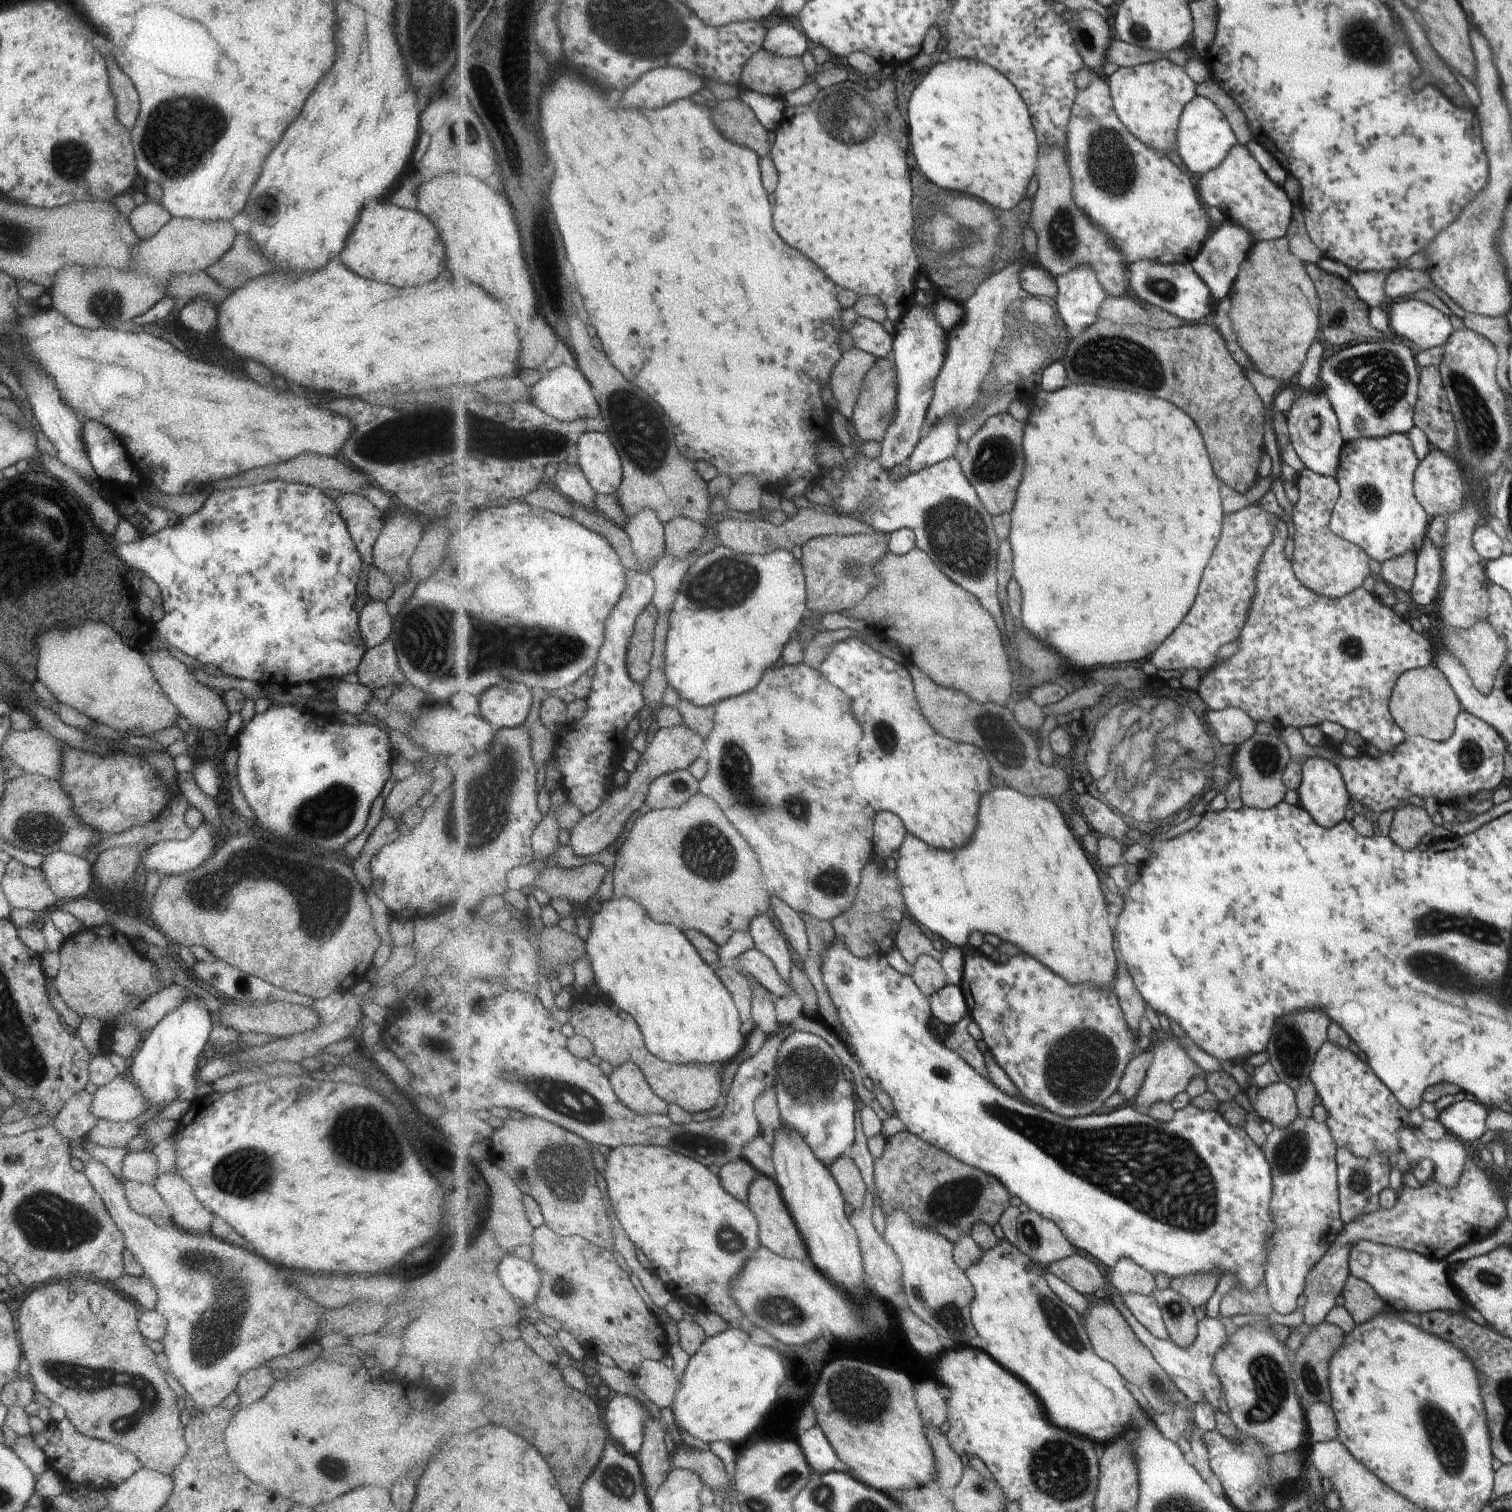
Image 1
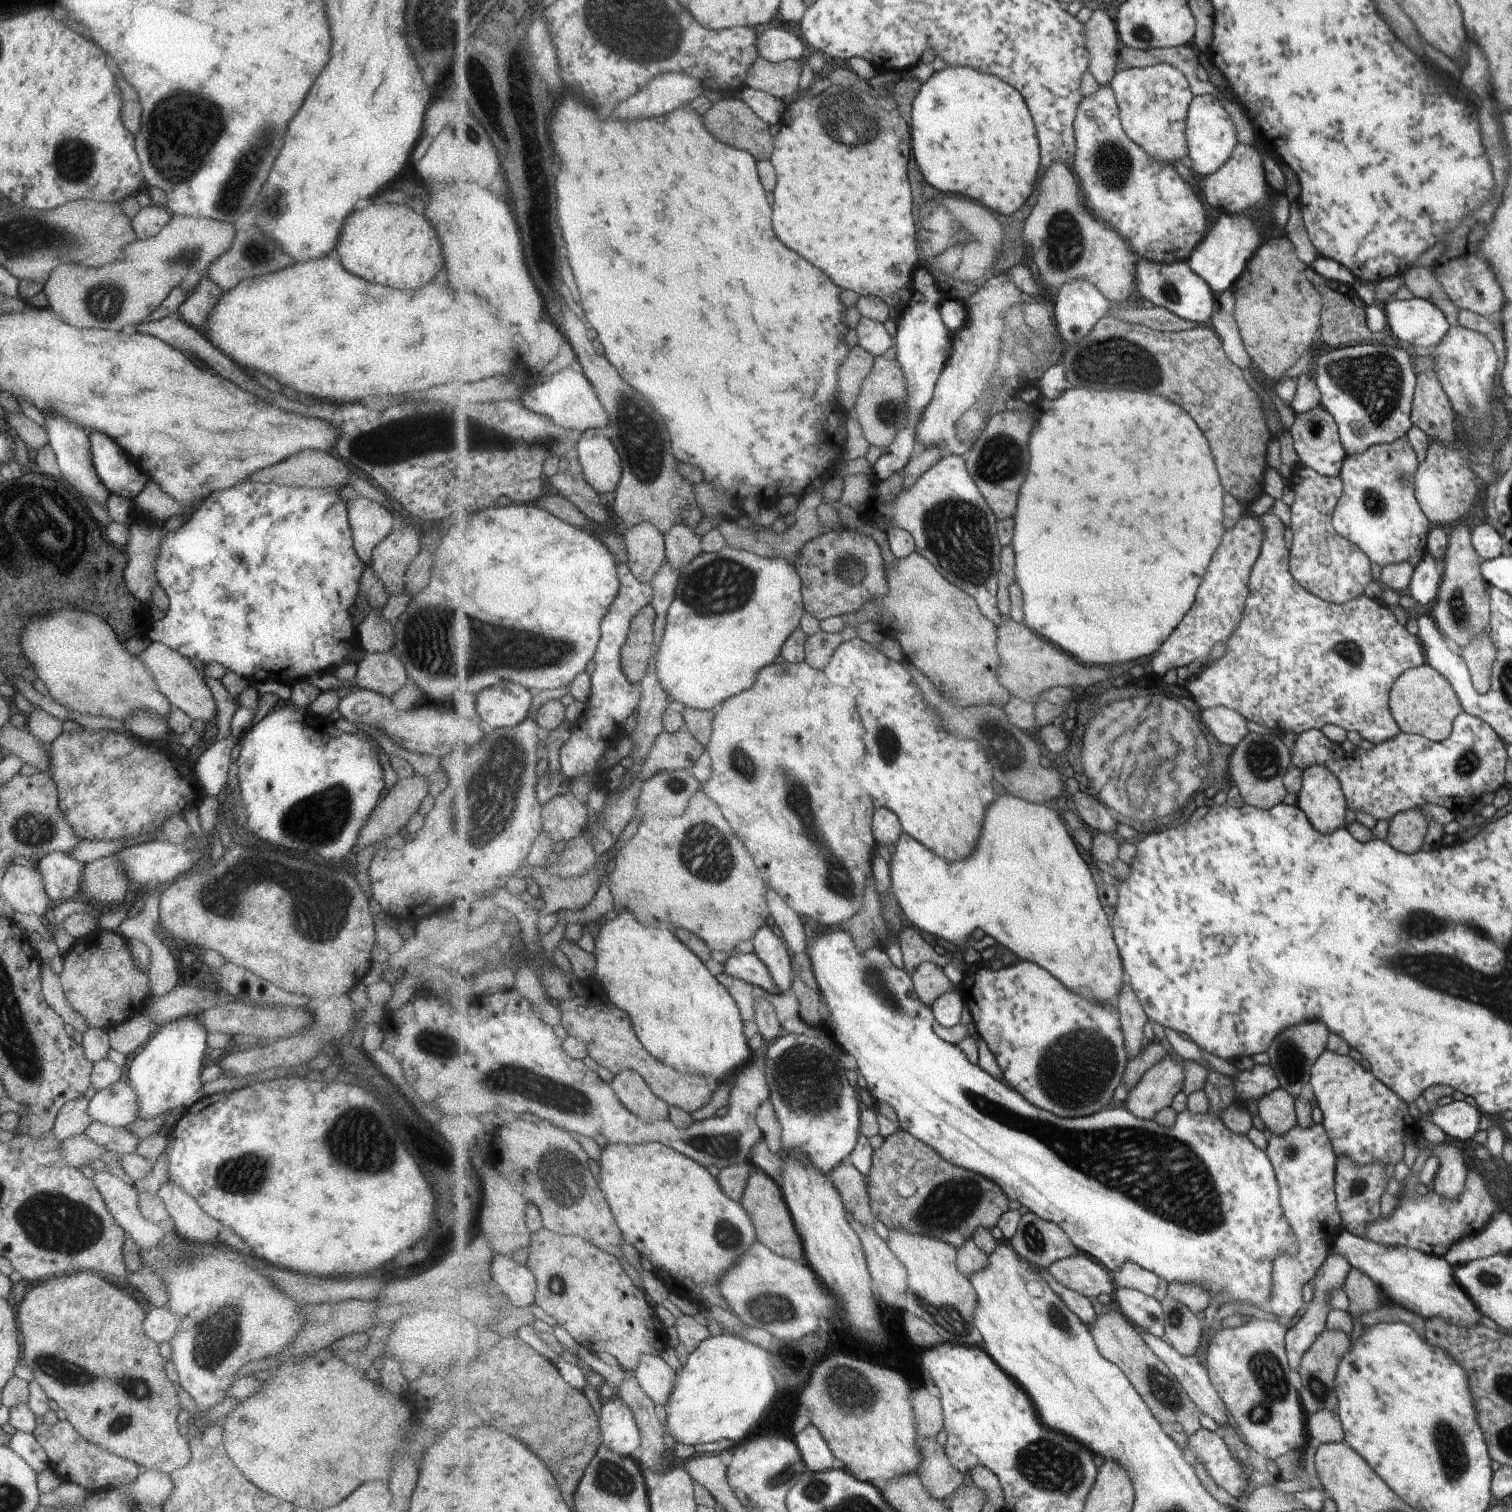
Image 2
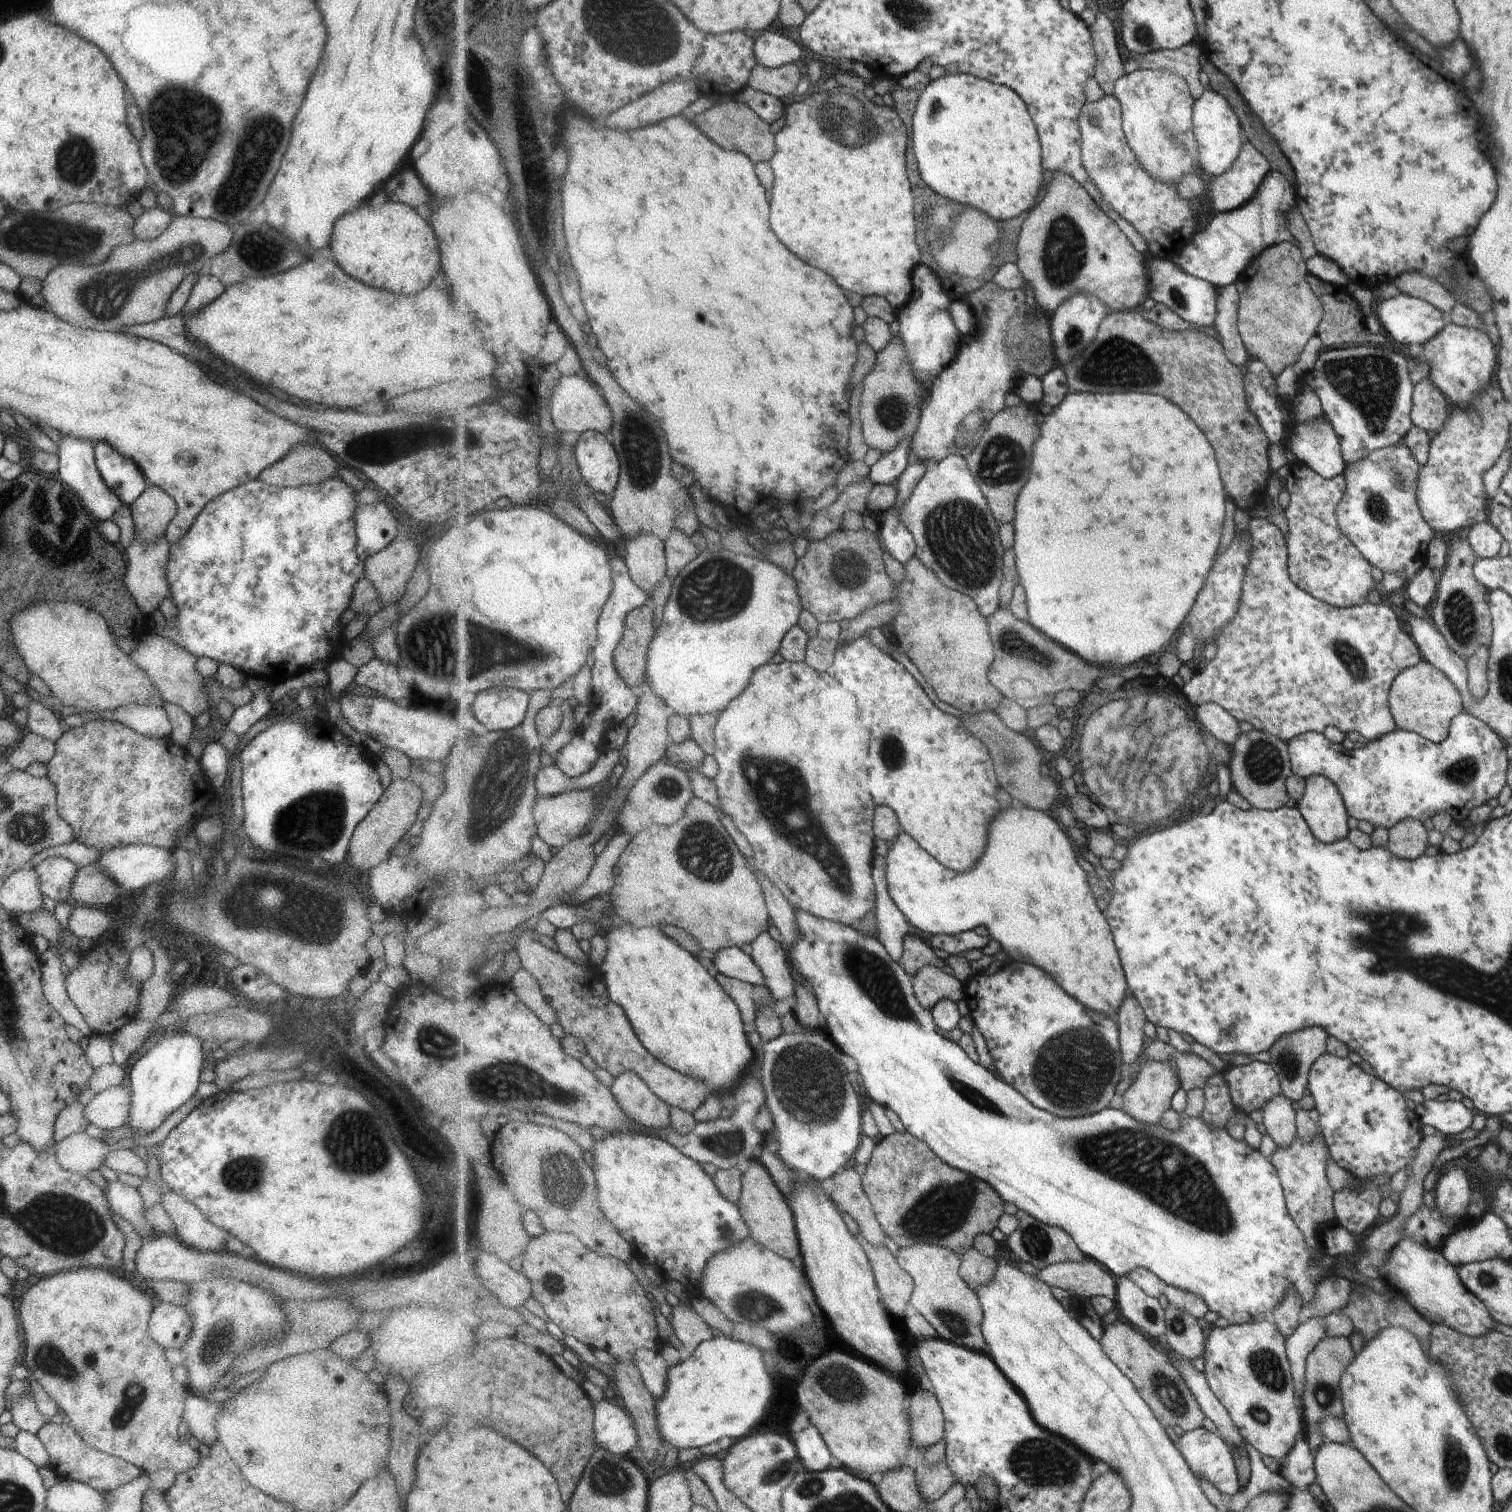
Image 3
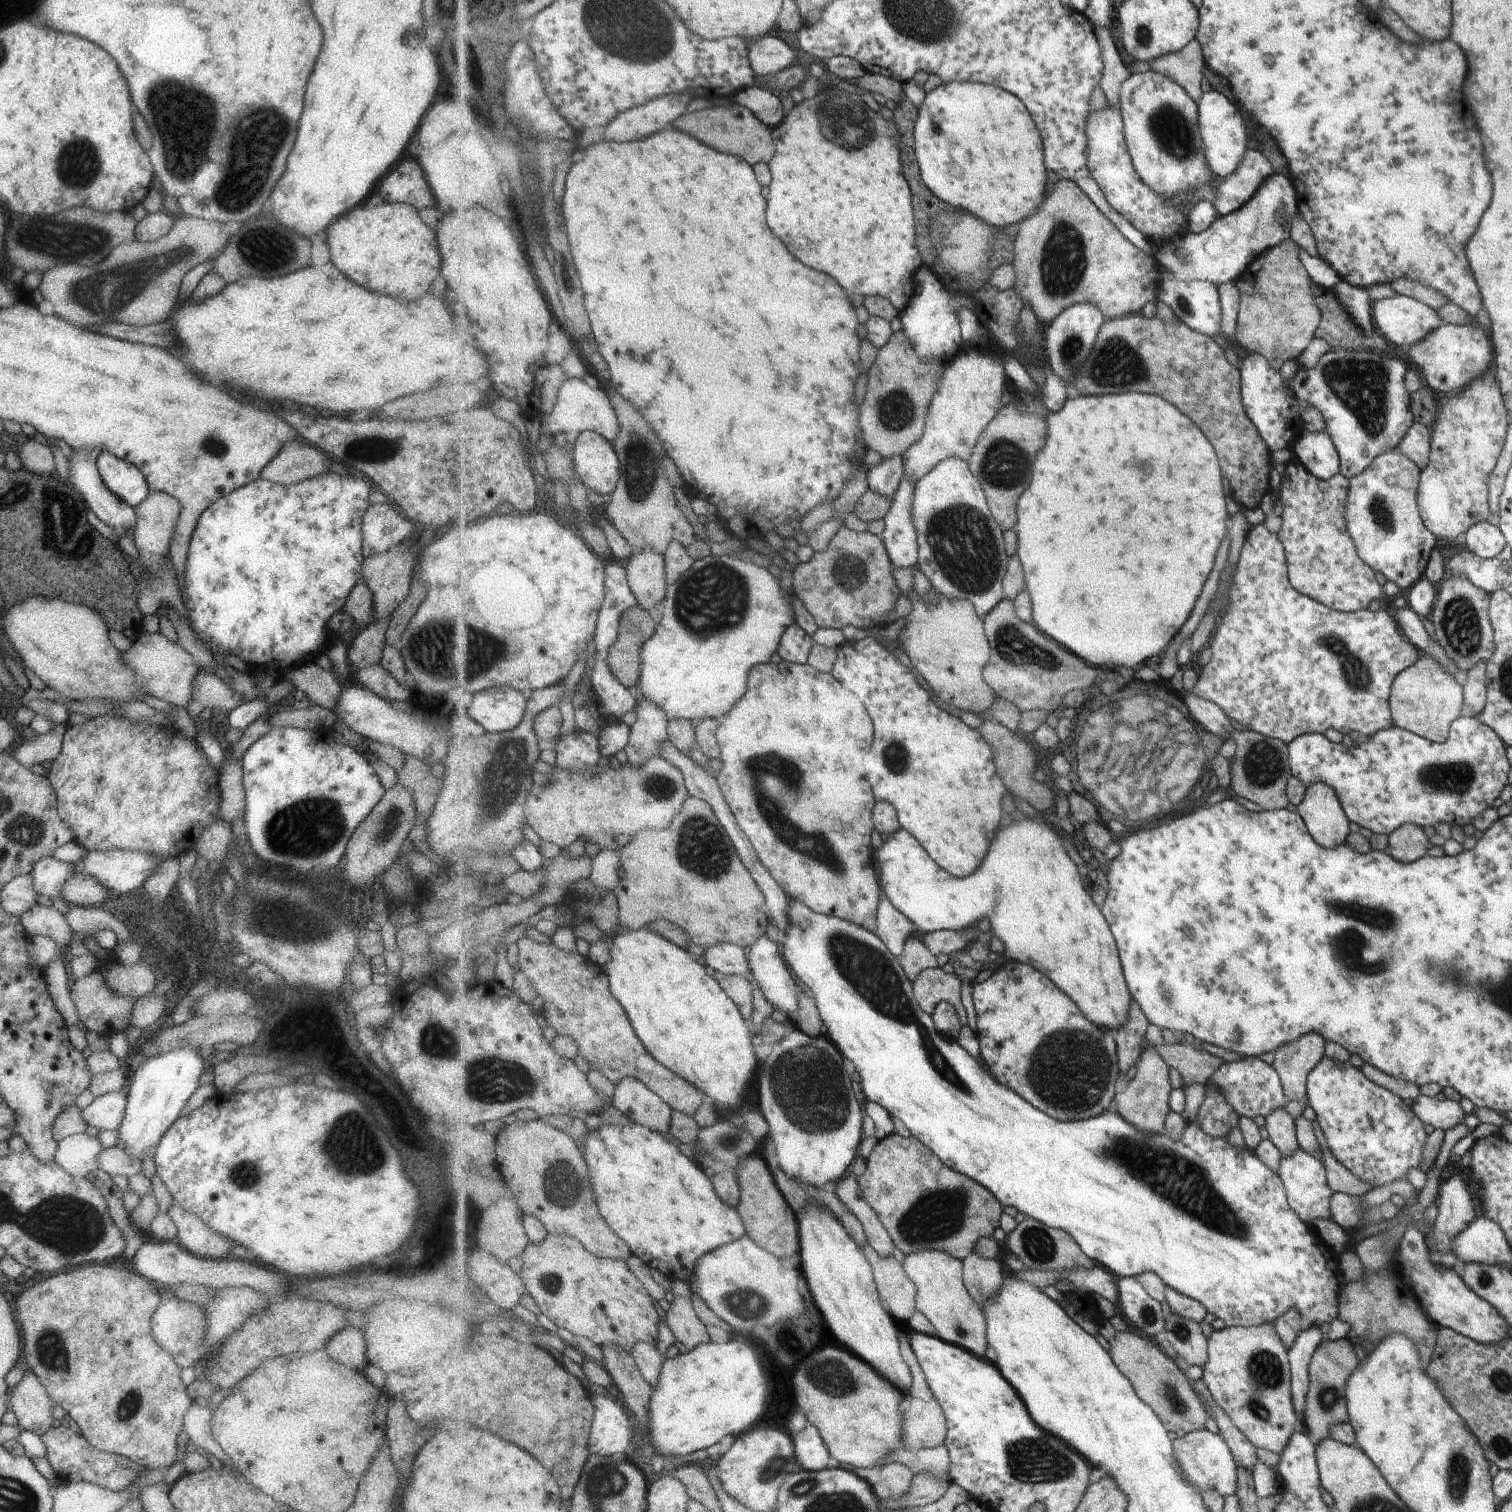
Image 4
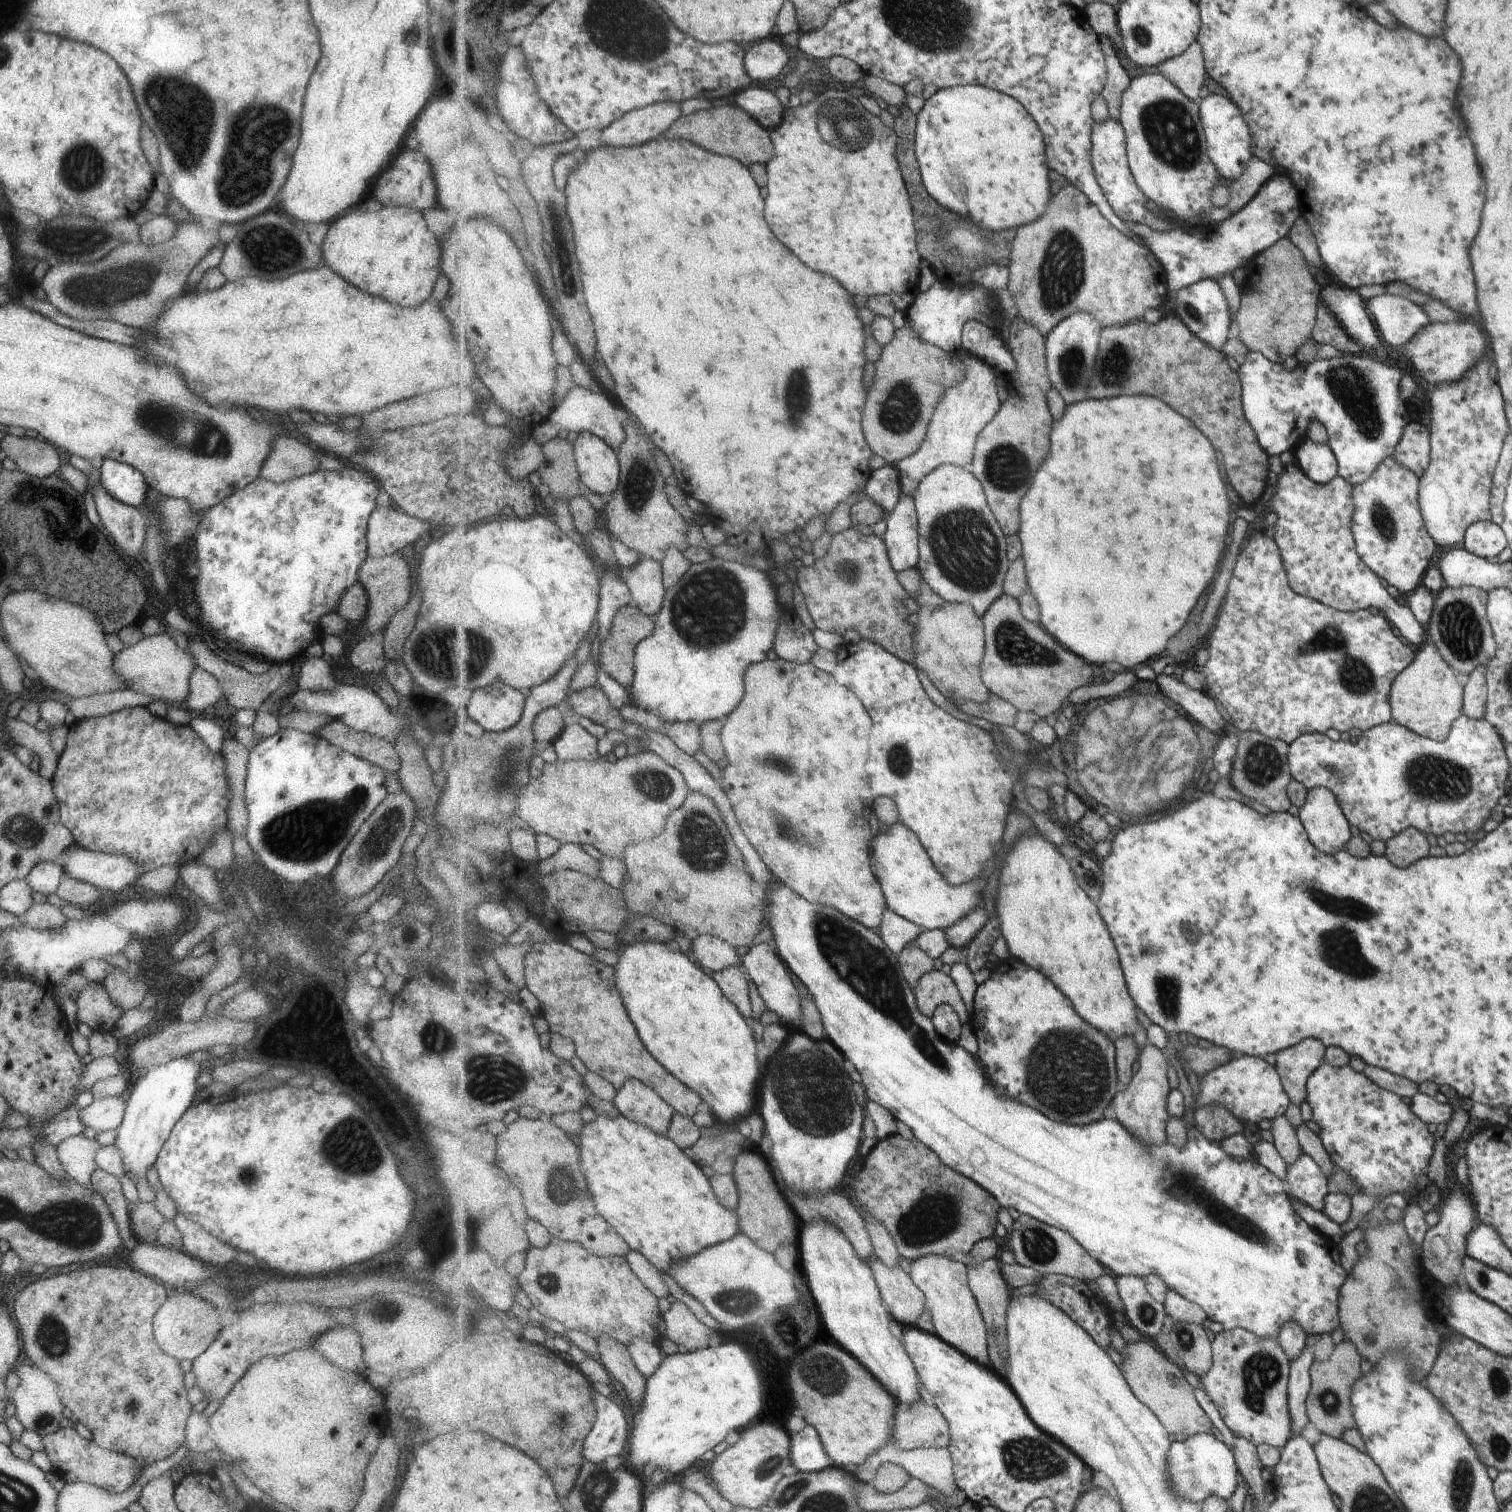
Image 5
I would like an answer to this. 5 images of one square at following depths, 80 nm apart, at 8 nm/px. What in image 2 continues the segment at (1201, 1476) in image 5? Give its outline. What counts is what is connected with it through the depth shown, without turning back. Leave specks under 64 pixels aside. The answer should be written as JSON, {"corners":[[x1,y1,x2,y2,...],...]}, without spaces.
{"corners":[[1200,1428,1195,1436,1188,1438,1186,1455,1193,1465,1203,1462,1213,1480,1231,1497,1239,1499,1247,1486,1248,1470,1231,1453,1221,1433]]}

